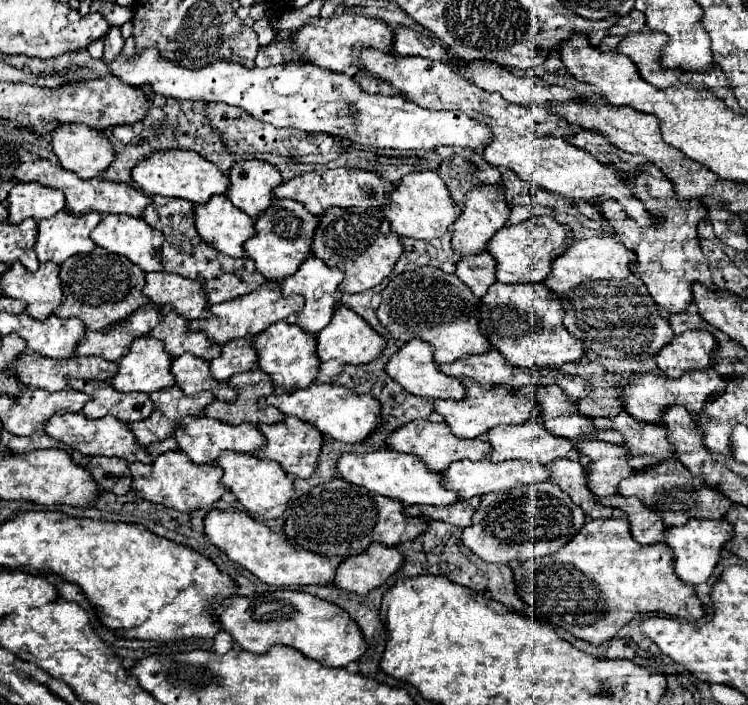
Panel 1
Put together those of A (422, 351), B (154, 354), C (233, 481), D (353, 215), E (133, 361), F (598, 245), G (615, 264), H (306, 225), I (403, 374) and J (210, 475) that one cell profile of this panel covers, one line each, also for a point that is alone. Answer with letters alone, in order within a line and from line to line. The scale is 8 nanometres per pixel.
A I
B E
C
D
F G
H
J

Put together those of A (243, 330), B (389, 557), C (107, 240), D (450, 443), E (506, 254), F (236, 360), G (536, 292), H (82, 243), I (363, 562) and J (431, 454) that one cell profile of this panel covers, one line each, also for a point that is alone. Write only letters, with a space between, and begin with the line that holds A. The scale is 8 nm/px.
A
B I
C
D J
E
F
G
H

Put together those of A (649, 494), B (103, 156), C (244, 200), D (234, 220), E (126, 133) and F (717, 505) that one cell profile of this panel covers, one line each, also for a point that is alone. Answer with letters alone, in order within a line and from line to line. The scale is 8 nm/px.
A F
B
C
D
E

